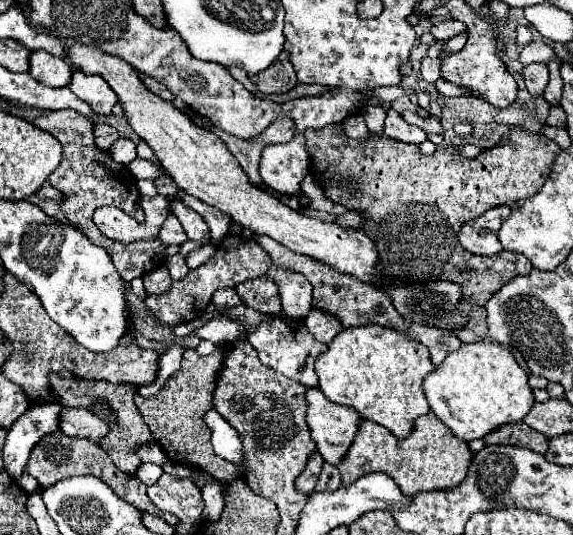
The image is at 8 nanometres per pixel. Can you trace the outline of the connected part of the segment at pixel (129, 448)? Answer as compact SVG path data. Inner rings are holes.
M61 371L61 373L55 373L51 375L51 385L55 389L55 393L59 395L61 399L61 405L65 407L85 407L89 409L93 415L97 415L99 419L103 419L107 425L109 425L109 433L103 437L103 441L99 443L113 459L113 463L127 475L135 475L139 465L141 465L141 459L137 455L137 447L141 445L147 445L147 443L155 443L153 439L153 433L149 429L149 425L143 421L139 409L135 407L133 403L133 395L135 395L135 389L133 385L115 385L115 383L107 383L107 381L87 381L87 379L77 379L73 373L69 371ZM101 405L107 405L113 419L109 417L109 413L101 407Z

